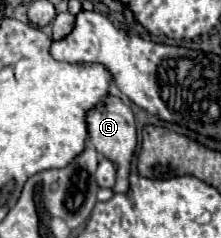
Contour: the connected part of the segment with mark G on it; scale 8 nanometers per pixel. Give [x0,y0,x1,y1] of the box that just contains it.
[86,95,136,193]

